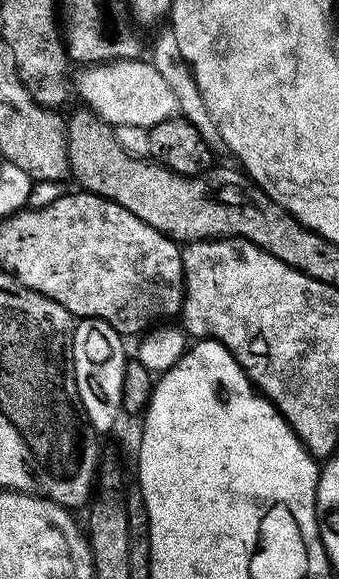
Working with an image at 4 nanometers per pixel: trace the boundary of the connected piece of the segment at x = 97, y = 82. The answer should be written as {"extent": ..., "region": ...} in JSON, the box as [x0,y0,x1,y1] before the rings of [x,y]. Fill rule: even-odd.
{"extent":[73,58,179,128],"region":[[[118,58],[115,62],[91,64],[80,70],[83,71],[73,78],[74,93],[83,97],[84,107],[99,114],[111,126],[137,124],[150,128],[176,117],[179,106],[173,91],[150,61]]]}

